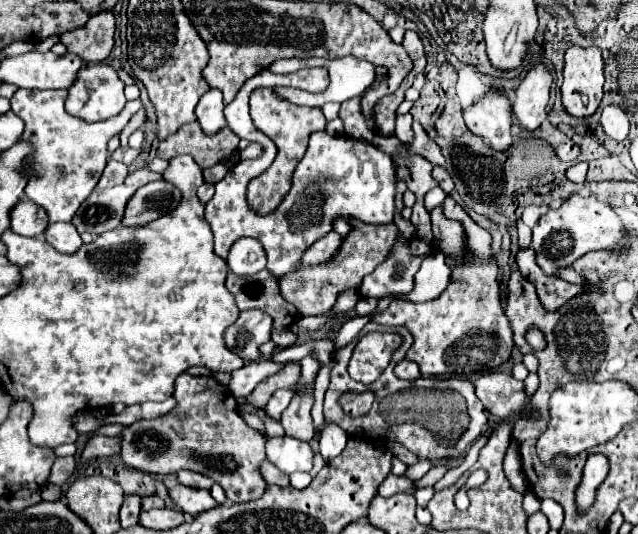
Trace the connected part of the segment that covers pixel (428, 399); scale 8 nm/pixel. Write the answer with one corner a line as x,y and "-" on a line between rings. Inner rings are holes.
375,322
367,323
349,346
345,346
343,350
339,350
335,354
335,366
331,370
331,384
329,384
329,390
325,392
325,408
323,408
325,418
323,420
337,424
339,428
343,428
351,436
361,436
361,438
375,440
375,442
397,442
397,444
405,446
409,452
413,452
415,456
419,456
419,460
435,462
435,460
443,460
443,458
465,456
467,448
479,438
479,434
483,432
483,428
487,424
485,408
479,402
479,398
475,396
473,384
469,380
463,380
463,378
399,380
393,374
393,365
405,359
412,344
413,336
406,328
400,327
399,329
-
367,332
397,333
403,337
403,343
394,352
387,372
383,372
383,376
379,376
379,380
375,380
375,384
371,384
369,388
365,384
359,384
357,380
351,380
351,376
347,374
347,362
351,358
351,352
353,352
360,337
-
345,390
353,390
353,392
371,390
371,392
375,392
377,398
373,402
371,412
367,416
357,418
357,420
341,414
337,398
-
431,428
443,430
443,444
433,436

